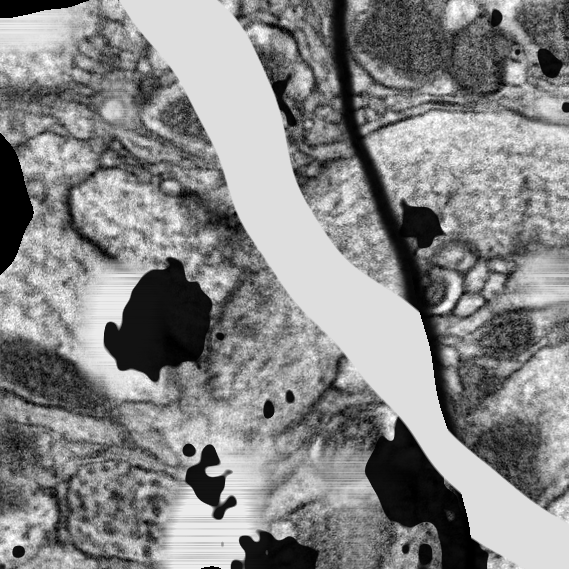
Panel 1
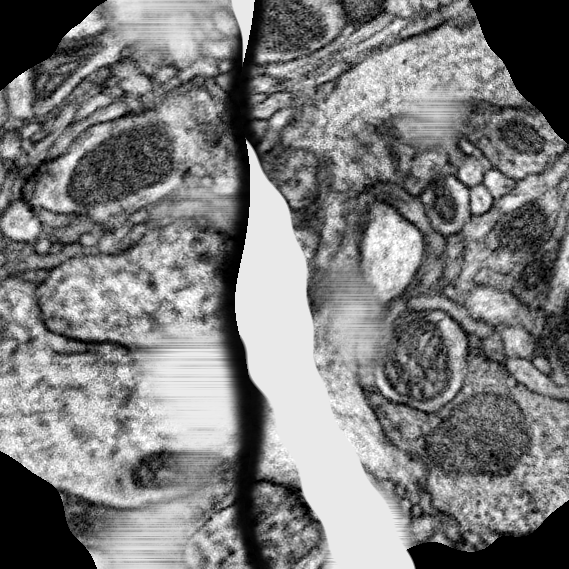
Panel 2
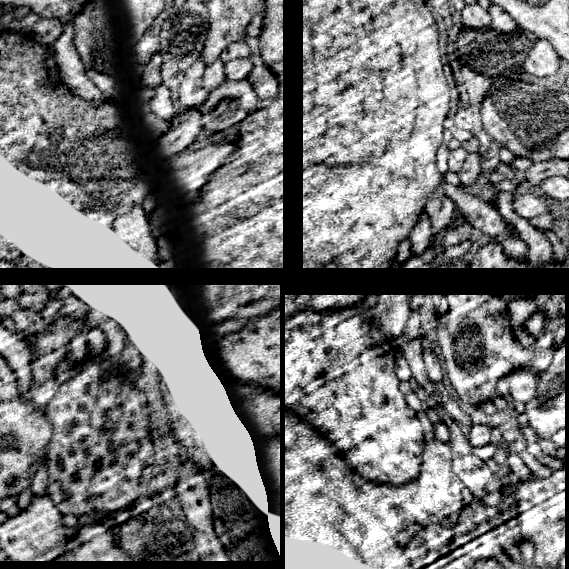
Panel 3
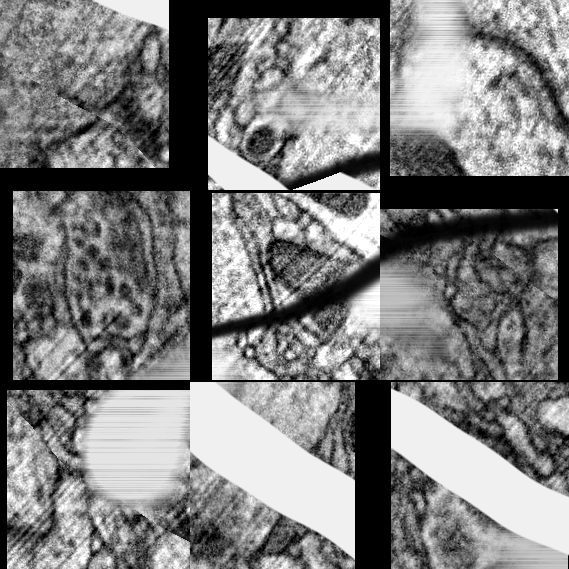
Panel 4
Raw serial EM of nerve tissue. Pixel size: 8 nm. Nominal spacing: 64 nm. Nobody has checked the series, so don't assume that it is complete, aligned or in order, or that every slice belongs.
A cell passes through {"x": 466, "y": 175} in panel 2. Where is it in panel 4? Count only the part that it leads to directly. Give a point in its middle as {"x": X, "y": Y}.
{"x": 264, "y": 102}

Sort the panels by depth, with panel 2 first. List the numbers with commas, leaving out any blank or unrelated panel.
2, 1, 3, 4

